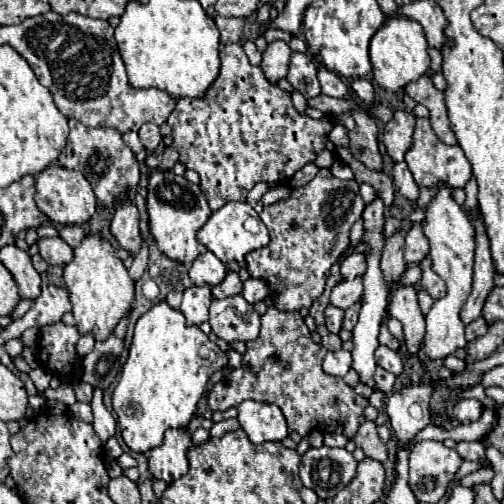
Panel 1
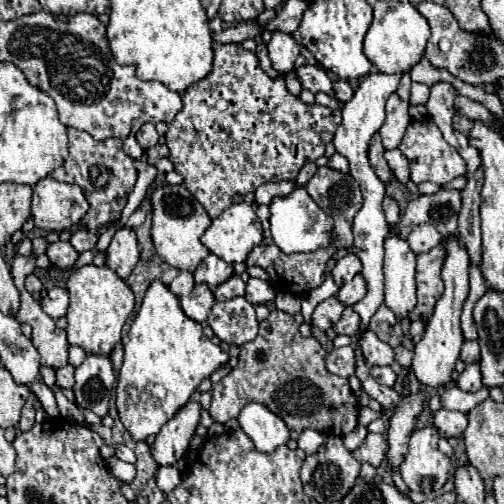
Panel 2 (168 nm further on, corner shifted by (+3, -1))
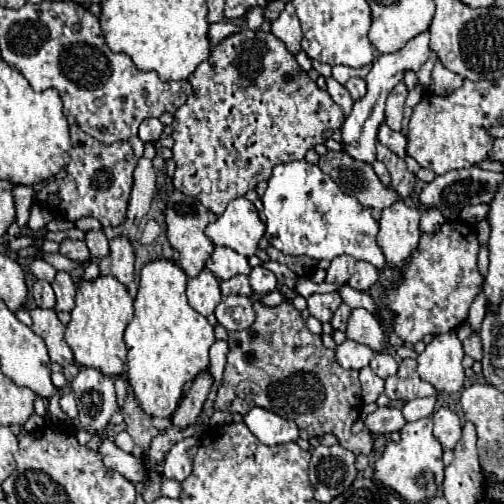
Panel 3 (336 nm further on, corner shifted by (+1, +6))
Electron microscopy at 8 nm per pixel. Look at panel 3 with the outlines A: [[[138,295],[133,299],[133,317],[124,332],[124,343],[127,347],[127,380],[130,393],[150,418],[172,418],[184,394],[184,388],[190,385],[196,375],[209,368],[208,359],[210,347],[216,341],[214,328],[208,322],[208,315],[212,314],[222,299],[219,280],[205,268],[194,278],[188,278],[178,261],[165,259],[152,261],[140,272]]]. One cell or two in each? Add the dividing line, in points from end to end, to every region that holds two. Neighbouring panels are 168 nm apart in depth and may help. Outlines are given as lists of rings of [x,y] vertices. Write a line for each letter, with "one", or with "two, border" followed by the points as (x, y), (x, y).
A: two, border (189, 278), (185, 288), (187, 302), (206, 317)

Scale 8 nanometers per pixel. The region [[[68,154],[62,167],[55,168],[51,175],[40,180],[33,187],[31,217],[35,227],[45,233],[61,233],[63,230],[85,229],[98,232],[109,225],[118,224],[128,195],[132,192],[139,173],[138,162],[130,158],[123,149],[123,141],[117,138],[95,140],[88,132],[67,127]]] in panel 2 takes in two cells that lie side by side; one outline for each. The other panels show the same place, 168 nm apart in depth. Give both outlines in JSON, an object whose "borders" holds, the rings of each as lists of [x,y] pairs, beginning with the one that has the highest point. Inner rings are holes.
{"borders":[[[[67,127],[68,154],[62,167],[51,172],[51,178],[59,182],[77,184],[89,204],[77,228],[98,232],[109,225],[118,224],[128,195],[132,192],[139,173],[138,162],[130,158],[123,149],[123,141],[117,138],[95,140],[88,132]]],[[[49,175],[33,187],[31,217],[45,233],[74,230],[88,211],[89,204],[77,184],[54,180]]]]}

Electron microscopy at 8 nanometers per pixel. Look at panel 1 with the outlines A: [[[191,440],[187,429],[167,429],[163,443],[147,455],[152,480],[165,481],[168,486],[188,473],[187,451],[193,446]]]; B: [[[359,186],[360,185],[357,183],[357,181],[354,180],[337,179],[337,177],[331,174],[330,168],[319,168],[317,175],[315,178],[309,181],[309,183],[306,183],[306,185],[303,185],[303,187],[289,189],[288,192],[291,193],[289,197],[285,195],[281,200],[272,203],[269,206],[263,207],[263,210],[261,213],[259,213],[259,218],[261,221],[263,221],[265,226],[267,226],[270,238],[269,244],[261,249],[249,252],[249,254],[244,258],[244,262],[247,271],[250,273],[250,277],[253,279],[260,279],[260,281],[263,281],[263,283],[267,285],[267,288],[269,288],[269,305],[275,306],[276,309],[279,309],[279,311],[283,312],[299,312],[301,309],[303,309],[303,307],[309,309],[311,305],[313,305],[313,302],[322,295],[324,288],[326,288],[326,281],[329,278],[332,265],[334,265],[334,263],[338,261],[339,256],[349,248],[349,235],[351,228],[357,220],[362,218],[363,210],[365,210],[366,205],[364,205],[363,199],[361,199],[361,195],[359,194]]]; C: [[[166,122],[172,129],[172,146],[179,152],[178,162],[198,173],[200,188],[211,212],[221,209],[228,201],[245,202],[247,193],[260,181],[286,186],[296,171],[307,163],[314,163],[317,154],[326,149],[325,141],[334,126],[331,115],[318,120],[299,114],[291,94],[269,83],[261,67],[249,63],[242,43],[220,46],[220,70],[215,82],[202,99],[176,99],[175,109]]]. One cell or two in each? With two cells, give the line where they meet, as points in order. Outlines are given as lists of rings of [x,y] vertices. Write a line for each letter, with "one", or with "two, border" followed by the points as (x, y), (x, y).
A: one
B: one
C: one

